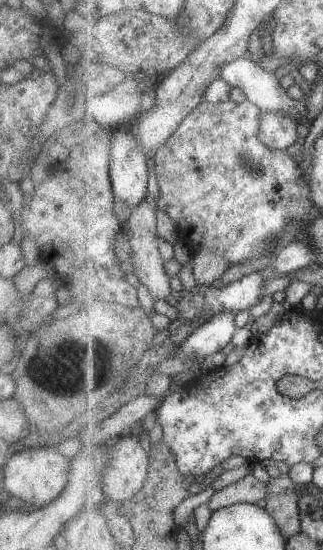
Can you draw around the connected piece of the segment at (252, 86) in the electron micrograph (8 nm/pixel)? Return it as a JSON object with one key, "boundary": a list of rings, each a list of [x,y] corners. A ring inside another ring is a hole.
{"boundary":[[[247,57],[228,63],[228,67],[224,65],[220,71],[220,78],[232,87],[243,90],[246,99],[252,101],[254,105],[259,105],[262,111],[270,113],[284,111],[294,119],[302,119],[302,113],[306,108],[304,98],[291,99],[286,89],[280,86],[275,72],[270,72]]]}

